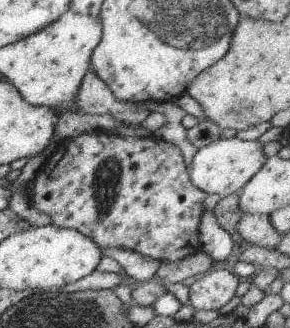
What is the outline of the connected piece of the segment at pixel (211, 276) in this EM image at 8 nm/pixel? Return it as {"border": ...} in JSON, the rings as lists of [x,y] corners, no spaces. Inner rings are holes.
{"border":[[[227,270],[210,271],[189,286],[188,304],[196,311],[216,311],[234,297],[238,283],[237,276]]]}

